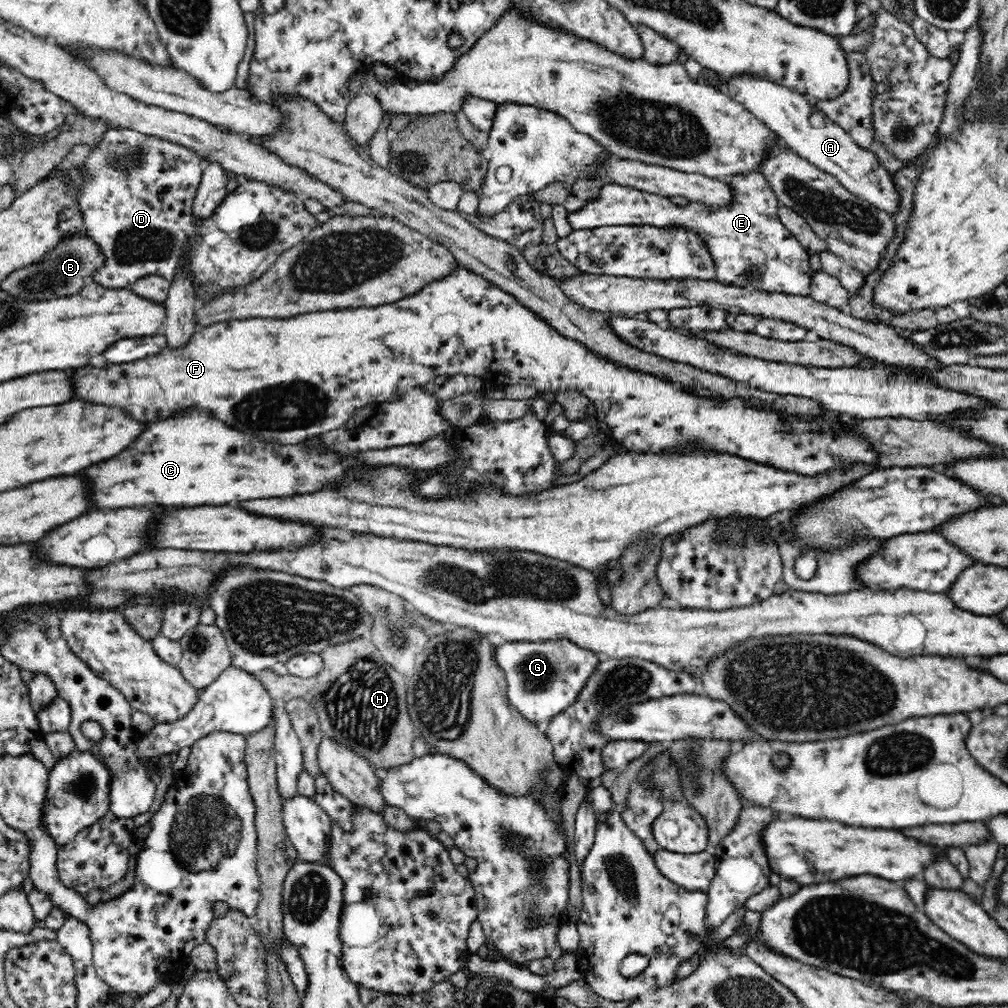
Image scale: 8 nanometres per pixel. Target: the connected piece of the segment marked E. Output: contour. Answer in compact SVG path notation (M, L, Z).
M761 171L727 180L734 189L735 200L727 207L719 207L718 214L704 214L702 203L679 206L672 203L670 197L604 182L598 198L587 201L576 212L570 212L568 222L573 230L605 225L651 225L657 228L682 225L684 229L699 233L706 241L716 267L715 276L721 283L766 293L806 296L814 276L808 264L810 255L781 222L781 205L771 184Z

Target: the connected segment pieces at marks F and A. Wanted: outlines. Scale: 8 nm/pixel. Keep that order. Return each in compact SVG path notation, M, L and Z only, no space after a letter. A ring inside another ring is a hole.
M459 265L458 270L448 274L446 279L437 280L435 283L427 284L422 291L416 292L414 296L399 300L398 303L387 304L382 307L356 308L340 311L318 311L290 317L287 319L273 318L249 318L244 320L227 320L204 327L200 332L194 331L189 340L184 345L177 346L176 350L170 350L170 346L162 352L150 355L150 358L142 358L134 362L122 364L110 364L110 366L86 366L76 367L72 372L74 388L76 388L76 398L85 403L97 404L97 406L118 406L122 408L128 416L132 416L138 422L158 422L170 419L173 415L182 414L186 410L204 410L209 412L221 423L244 433L244 435L258 438L260 441L280 445L304 444L310 437L332 432L348 424L347 420L365 404L371 402L390 401L392 396L401 395L410 387L420 387L436 376L450 376L464 373L468 376L479 376L488 388L502 389L510 384L526 384L532 386L540 393L550 390L557 393L559 390L567 388L577 388L596 405L596 416L598 420L606 423L611 430L609 437L611 441L624 446L630 453L661 453L662 449L673 449L683 442L703 442L704 446L711 446L718 449L719 453L734 453L735 456L748 456L748 460L772 460L772 464L780 464L782 468L792 468L792 472L824 472L824 468L836 469L836 464L848 465L848 460L872 460L876 465L876 452L866 443L864 439L858 439L856 435L840 434L834 437L830 434L817 434L817 427L808 423L794 422L782 423L781 415L774 411L757 411L749 406L748 402L741 402L741 399L731 399L730 402L713 402L713 399L697 398L697 396L685 394L678 386L665 382L664 379L657 379L655 376L637 374L637 371L630 371L626 367L618 367L616 363L605 362L595 352L591 352L584 345L575 340L565 339L556 330L549 326L545 320L538 318L532 311L522 306L512 295L501 291L488 282L469 271L466 267Z
M744 76L743 79L727 80L724 91L732 99L740 101L758 120L764 121L780 138L781 142L790 147L797 155L808 159L810 164L817 166L837 179L842 187L854 196L887 212L898 215L900 212L900 193L895 185L891 172L880 164L879 157L870 149L856 144L850 135L834 121L826 122L825 126L812 126L810 116L817 112L810 99L780 84L769 83L763 79Z

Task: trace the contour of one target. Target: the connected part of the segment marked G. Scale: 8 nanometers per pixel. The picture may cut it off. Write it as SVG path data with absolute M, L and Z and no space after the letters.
M568 639L540 642L506 641L495 648L496 664L504 669L508 700L529 721L538 724L565 712L578 698L602 659Z

